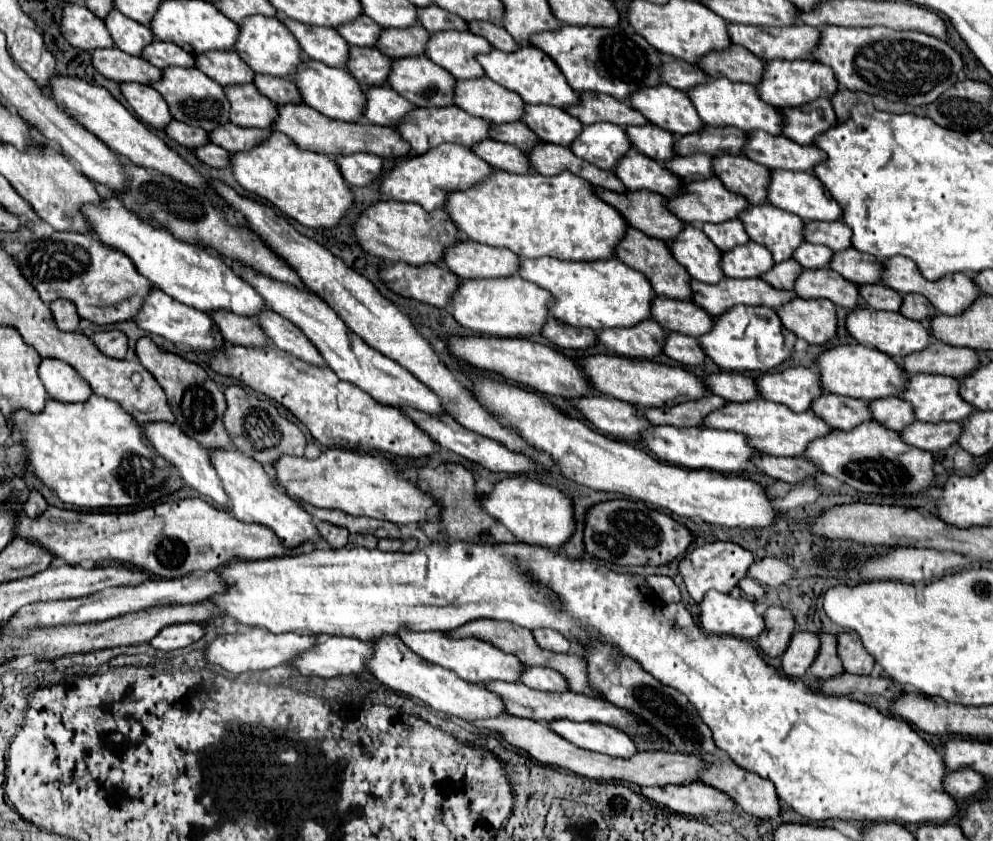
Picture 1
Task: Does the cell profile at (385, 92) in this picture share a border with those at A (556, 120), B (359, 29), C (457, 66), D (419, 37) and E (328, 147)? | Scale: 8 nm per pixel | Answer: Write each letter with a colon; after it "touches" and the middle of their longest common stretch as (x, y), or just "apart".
A: apart
B: apart
C: apart
D: apart
E: touches (379, 124)

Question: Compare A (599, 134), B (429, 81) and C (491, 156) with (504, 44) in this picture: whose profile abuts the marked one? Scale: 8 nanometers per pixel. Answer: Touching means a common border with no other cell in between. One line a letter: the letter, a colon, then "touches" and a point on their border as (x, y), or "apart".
A: apart
B: apart
C: apart

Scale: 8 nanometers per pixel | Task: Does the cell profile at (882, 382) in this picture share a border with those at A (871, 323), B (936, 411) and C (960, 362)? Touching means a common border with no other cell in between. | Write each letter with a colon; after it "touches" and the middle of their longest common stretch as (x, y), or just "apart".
A: touches (878, 350)
B: touches (902, 387)
C: touches (902, 369)

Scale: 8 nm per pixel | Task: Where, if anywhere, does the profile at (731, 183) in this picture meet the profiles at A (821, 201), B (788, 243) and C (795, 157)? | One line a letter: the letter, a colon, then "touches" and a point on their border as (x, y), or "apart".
A: touches (766, 187)
B: touches (758, 204)
C: touches (754, 161)

